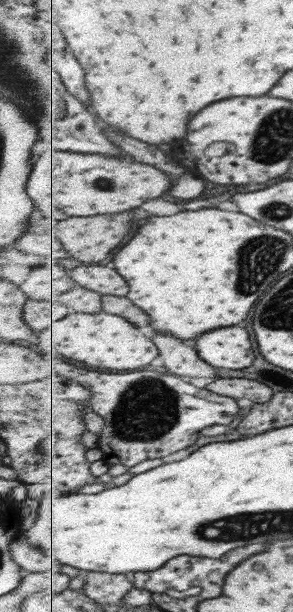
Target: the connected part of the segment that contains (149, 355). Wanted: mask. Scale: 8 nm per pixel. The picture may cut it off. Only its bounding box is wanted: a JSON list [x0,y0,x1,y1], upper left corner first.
[35,314,160,370]

